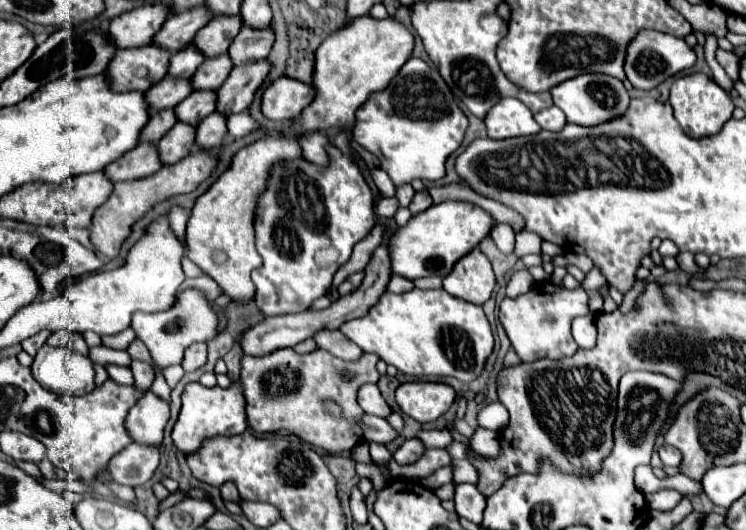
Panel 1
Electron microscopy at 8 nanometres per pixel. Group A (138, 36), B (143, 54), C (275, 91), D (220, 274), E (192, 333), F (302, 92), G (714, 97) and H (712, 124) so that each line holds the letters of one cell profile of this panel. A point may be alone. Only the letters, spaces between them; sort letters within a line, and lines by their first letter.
A
B
C F
D
E
G H

